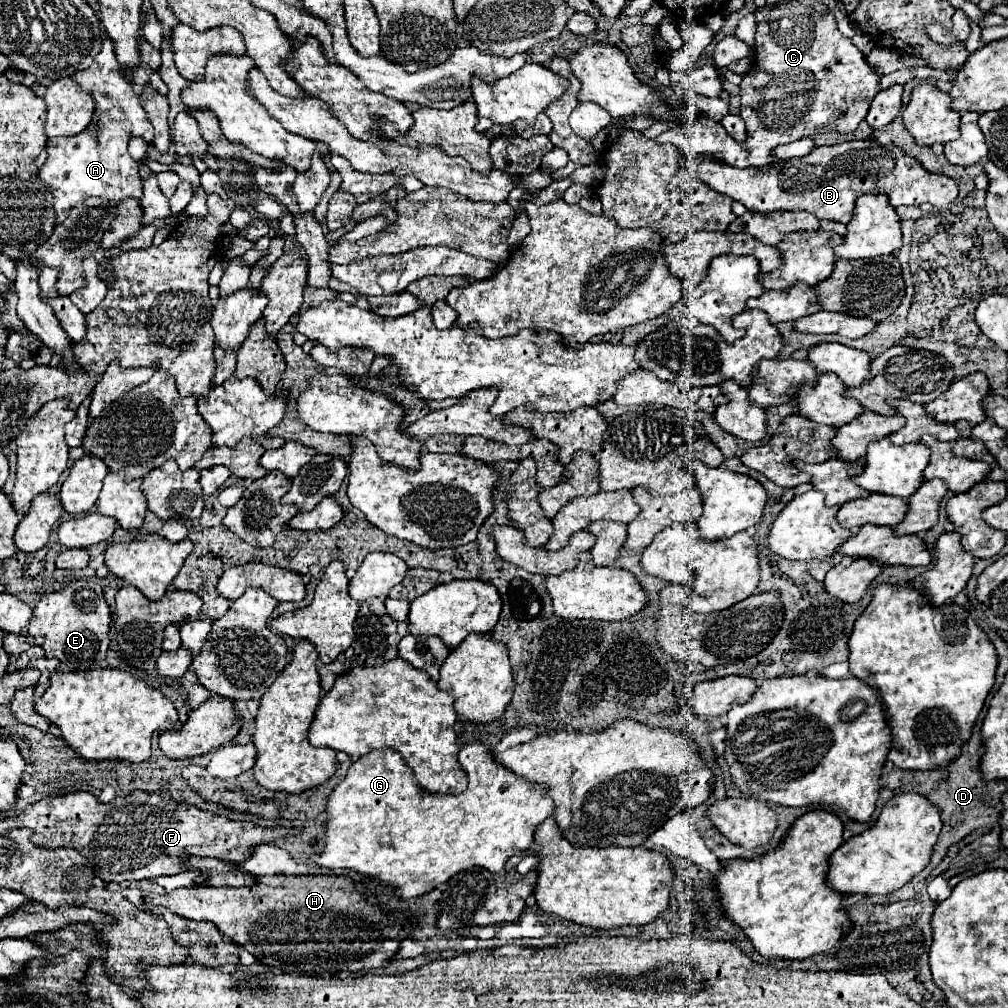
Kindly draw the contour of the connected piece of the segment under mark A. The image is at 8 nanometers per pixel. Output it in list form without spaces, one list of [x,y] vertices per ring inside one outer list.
[[[106,35],[102,37],[102,51],[94,59],[94,63],[86,71],[76,71],[70,77],[84,91],[88,89],[92,93],[96,111],[92,123],[82,133],[74,137],[48,139],[48,161],[38,171],[38,177],[52,191],[56,223],[62,223],[76,203],[82,203],[90,197],[106,201],[122,201],[126,197],[140,199],[144,189],[136,161],[128,155],[116,157],[116,153],[128,153],[126,143],[130,137],[154,137],[154,127],[140,105],[134,83],[126,77],[124,67],[116,61],[114,45]]]

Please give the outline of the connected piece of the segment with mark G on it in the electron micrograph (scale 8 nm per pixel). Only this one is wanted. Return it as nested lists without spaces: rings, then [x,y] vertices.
[[[480,743],[465,745],[458,760],[468,775],[468,789],[460,795],[426,795],[412,781],[410,767],[392,749],[372,751],[354,761],[346,777],[326,799],[326,843],[324,849],[310,855],[310,859],[326,869],[352,869],[364,877],[378,879],[380,883],[394,887],[400,899],[422,897],[472,865],[504,875],[506,859],[532,845],[536,827],[552,815],[554,803],[542,785],[524,781],[498,765],[490,751]]]

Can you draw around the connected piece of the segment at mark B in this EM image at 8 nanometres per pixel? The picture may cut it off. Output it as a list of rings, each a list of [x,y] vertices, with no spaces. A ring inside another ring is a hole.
[[[876,139],[846,141],[828,147],[816,147],[806,157],[778,159],[766,169],[748,167],[738,169],[712,159],[688,159],[684,167],[698,175],[714,191],[740,201],[748,211],[772,213],[772,211],[808,211],[818,219],[832,219],[848,223],[852,217],[856,197],[864,193],[886,193],[894,207],[930,203],[934,207],[946,207],[958,197],[958,185],[954,179],[926,171],[914,157],[906,155],[896,145],[880,145]]]

